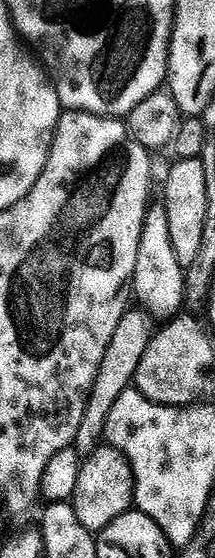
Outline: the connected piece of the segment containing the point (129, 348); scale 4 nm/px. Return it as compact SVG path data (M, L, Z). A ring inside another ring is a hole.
M128 309L121 317L121 325L117 325L117 330L113 332L113 341L109 341L109 349L105 349L105 358L101 361L97 381L93 381L85 417L81 417L81 429L73 444L80 455L91 455L96 447L100 446L109 409L113 409L117 397L121 397L121 393L125 393L134 384L137 365L141 365L141 357L145 357L145 349L149 349L149 341L156 330L151 315L143 309Z

